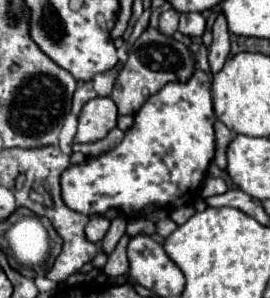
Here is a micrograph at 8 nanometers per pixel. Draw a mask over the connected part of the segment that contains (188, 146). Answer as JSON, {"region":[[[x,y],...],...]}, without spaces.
{"region":[[[195,71],[187,83],[165,85],[139,109],[133,127],[125,133],[125,139],[115,149],[99,157],[87,157],[87,161],[71,165],[61,175],[61,195],[65,205],[83,215],[103,215],[107,209],[119,209],[127,217],[137,215],[147,205],[155,205],[157,209],[177,209],[181,205],[191,205],[199,199],[201,183],[215,153],[213,123],[215,113],[207,73]]]}

